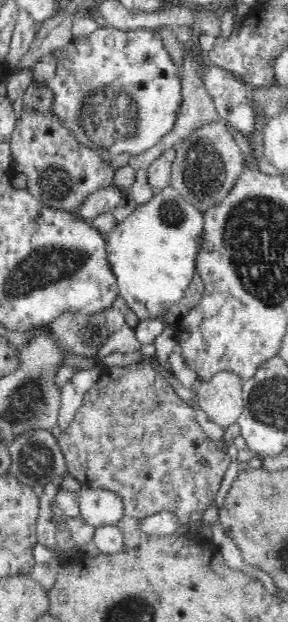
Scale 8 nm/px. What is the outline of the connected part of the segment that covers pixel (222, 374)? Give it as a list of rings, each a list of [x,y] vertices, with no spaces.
[[[218,370],[201,381],[197,401],[209,421],[222,428],[237,421],[244,405],[243,380],[234,370]]]

